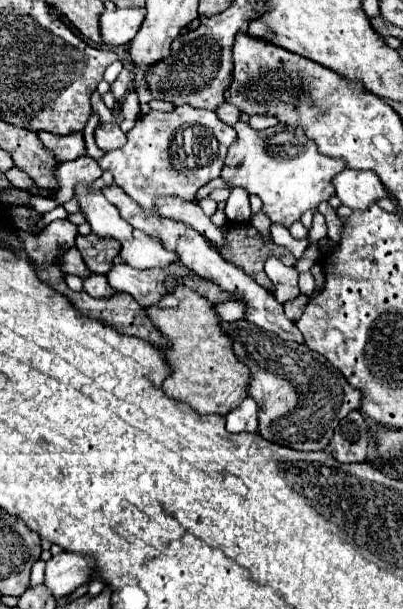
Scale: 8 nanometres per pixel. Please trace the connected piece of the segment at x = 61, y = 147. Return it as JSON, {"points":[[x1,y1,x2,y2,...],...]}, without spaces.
{"points":[[39,131,37,135,39,135,41,143,45,145,45,149,49,149,59,163,71,161,71,159,77,159,77,157,85,155,83,133,61,137,61,135,53,135,53,133,47,133,47,131]]}

